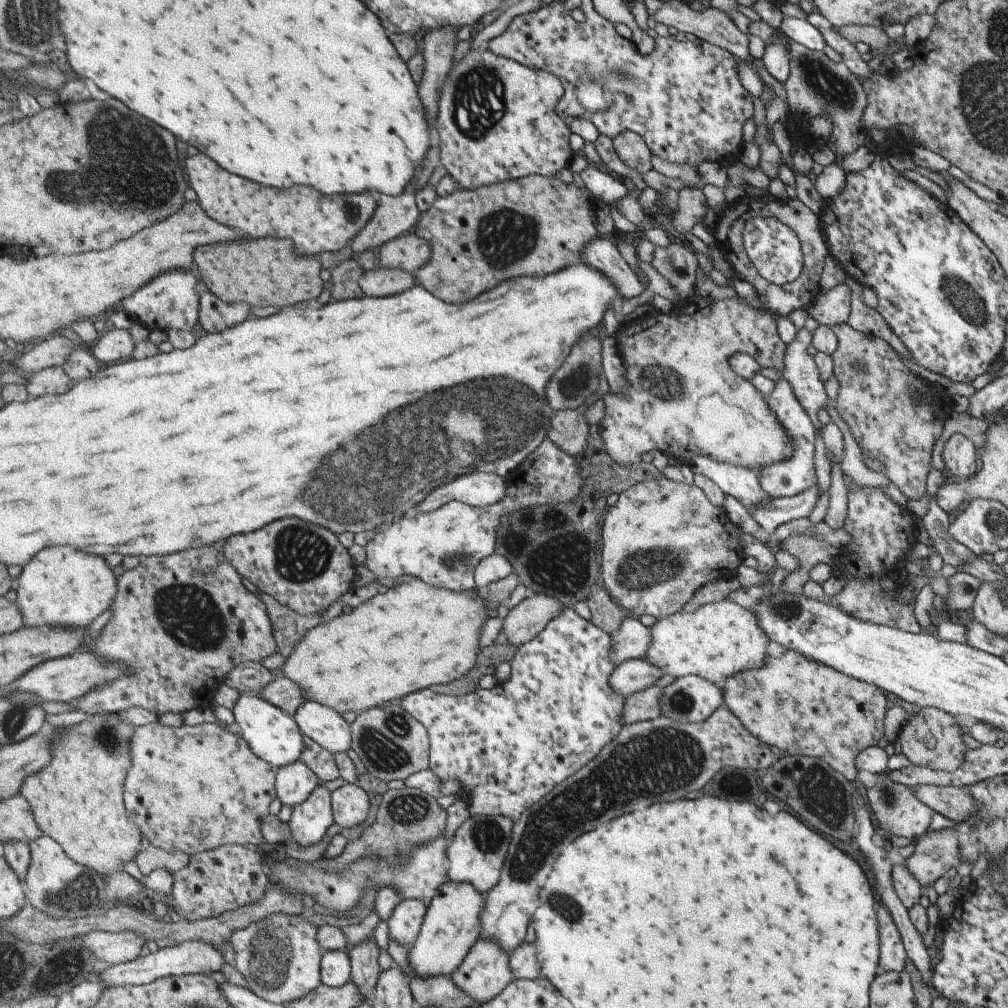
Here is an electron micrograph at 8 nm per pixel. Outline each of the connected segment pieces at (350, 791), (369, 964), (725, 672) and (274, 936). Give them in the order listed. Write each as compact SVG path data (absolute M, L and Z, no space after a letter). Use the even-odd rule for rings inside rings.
M347 783L334 790L332 805L336 824L341 828L353 828L357 824L363 824L371 810L367 792L355 783Z
M375 936L369 937L362 943L352 948L350 957L352 958L352 980L358 984L362 995L365 996L364 1002L370 1002L380 974L381 964L379 964L379 944Z
M728 599L700 604L691 613L663 617L650 631L652 639L643 659L659 667L663 674L676 678L695 675L718 685L738 672L763 665L769 642L756 616Z
M271 913L242 929L235 929L231 936L237 970L245 976L249 988L265 1000L278 1005L291 1005L324 984L322 958L325 953L318 941L320 928L307 922L300 915Z

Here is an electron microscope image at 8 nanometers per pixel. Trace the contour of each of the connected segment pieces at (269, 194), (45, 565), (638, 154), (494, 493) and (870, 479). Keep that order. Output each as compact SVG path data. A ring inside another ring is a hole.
M205 154L189 158L186 172L191 180L191 188L195 188L199 194L201 206L217 222L239 228L253 238L293 238L300 255L319 255L327 250L343 250L351 238L355 239L364 230L378 207L377 200L369 191L365 194L325 196L315 188L305 186L295 186L289 190L269 188L223 170Z
M53 546L45 548L24 566L16 587L25 627L84 629L112 608L118 595L118 576L104 556L86 553L73 546Z
M625 131L613 139L613 146L620 160L631 170L640 174L652 168L652 154L637 133Z
M479 469L457 477L431 491L413 513L431 512L451 501L461 501L474 507L488 507L507 495L509 486L502 476Z
M829 404L825 410L842 434L842 448L844 449L842 449L840 469L845 480L850 480L854 485L859 485L861 487L887 486L889 484L889 479L884 473L874 472L862 463L860 448L852 438L852 433L845 420L841 418L832 405Z

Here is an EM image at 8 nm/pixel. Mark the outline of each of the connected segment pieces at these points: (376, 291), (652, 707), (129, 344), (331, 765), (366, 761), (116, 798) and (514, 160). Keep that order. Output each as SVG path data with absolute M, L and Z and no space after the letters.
M377 268L366 271L360 278L360 285L367 296L393 296L407 292L415 284L413 274L405 269Z
M656 685L648 686L629 695L623 708L625 725L658 717L661 711L659 700L662 695L663 688Z
M113 329L101 335L91 352L101 364L108 365L132 358L137 345L129 329Z
M311 737L304 738L301 761L317 774L320 782L335 782L339 776L342 776L335 755L317 744Z
M393 702L391 704L385 704L381 707L375 707L369 709L368 711L358 714L352 725L352 750L361 758L367 772L373 775L375 778L379 778L385 782L389 780L402 780L408 779L413 773L418 773L421 771L426 771L430 768L430 734L426 726L420 721L417 720L410 712L407 712L400 702Z
M100 713L92 714L91 720L86 720L74 725L73 728L66 728L66 732L62 733L57 739L54 738L54 759L51 764L44 768L41 772L32 774L24 784L21 794L27 798L34 810L34 815L38 825L41 827L45 835L52 836L65 849L74 861L85 865L90 869L96 870L103 878L107 878L113 872L121 872L125 870L127 862L131 862L141 850L143 850L143 834L138 825L131 819L127 805L124 801L124 792L126 791L126 780L128 772L132 767L131 746L132 736L135 735L136 728L127 724L118 718L118 714Z
M486 46L479 50L466 54L462 60L457 60L449 73L442 99L440 102L438 121L435 126L435 141L439 143L441 152L441 163L447 172L458 182L459 187L466 191L472 191L481 187L491 187L497 183L508 182L513 179L520 179L531 175L543 175L553 177L559 170L567 168L574 154L571 152L571 130L565 124L565 119L557 112L556 106L564 98L564 86L558 76L547 71L537 71L519 64L517 61L500 57L492 53Z

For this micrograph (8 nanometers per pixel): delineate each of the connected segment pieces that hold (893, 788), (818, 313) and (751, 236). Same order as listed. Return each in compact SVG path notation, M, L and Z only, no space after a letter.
M885 773L879 774L876 778L876 784L866 789L866 796L872 810L871 814L875 815L880 827L891 835L902 836L910 840L915 836L921 837L929 826L933 810L914 795L912 787L890 781Z
M837 284L824 294L816 294L809 308L808 317L819 325L832 327L845 323L850 313L850 291L846 284Z
M751 217L742 228L742 245L757 274L769 283L782 285L798 279L803 259L798 236L775 217Z

